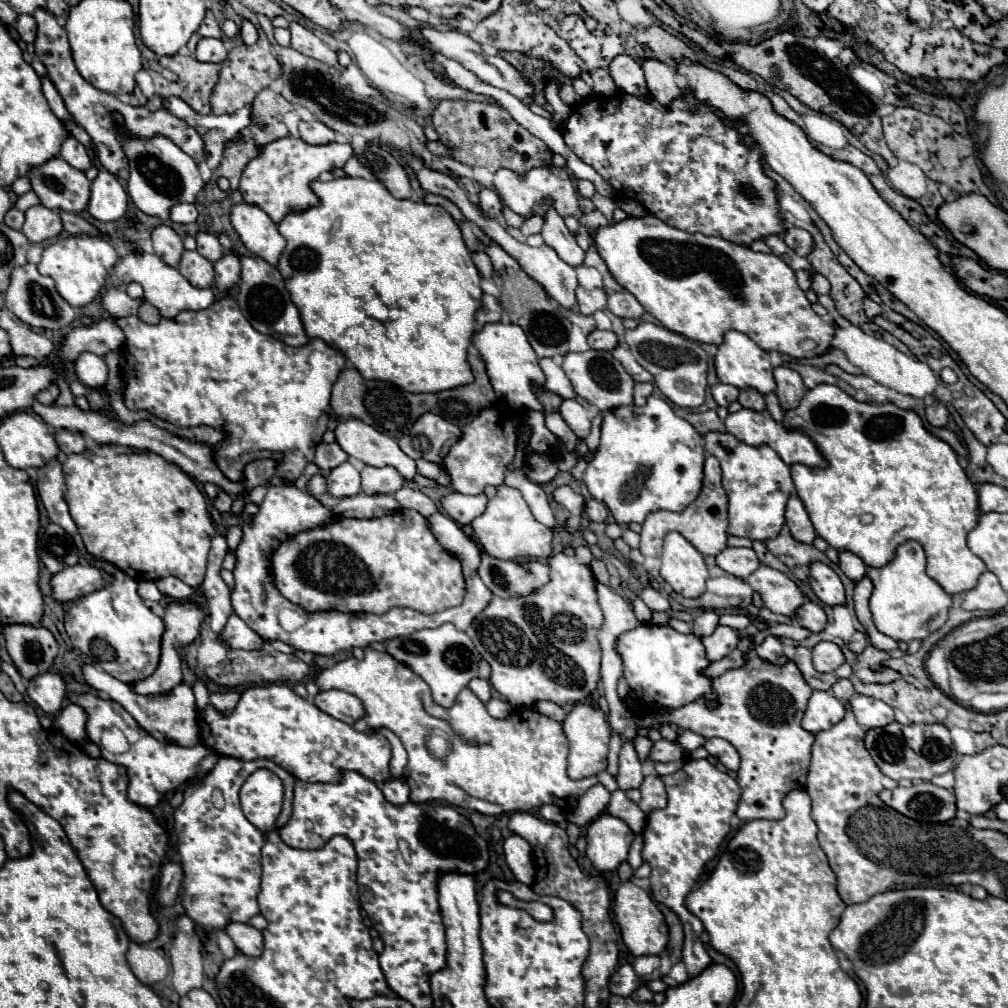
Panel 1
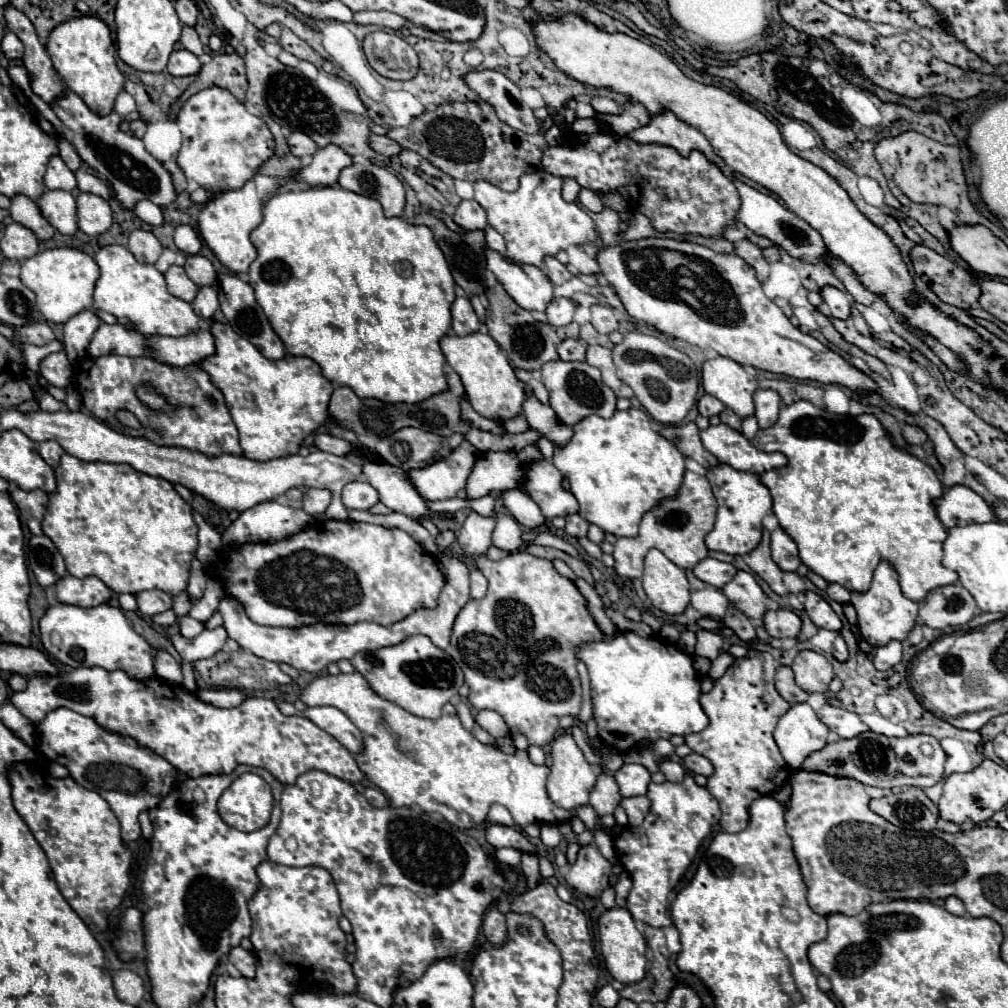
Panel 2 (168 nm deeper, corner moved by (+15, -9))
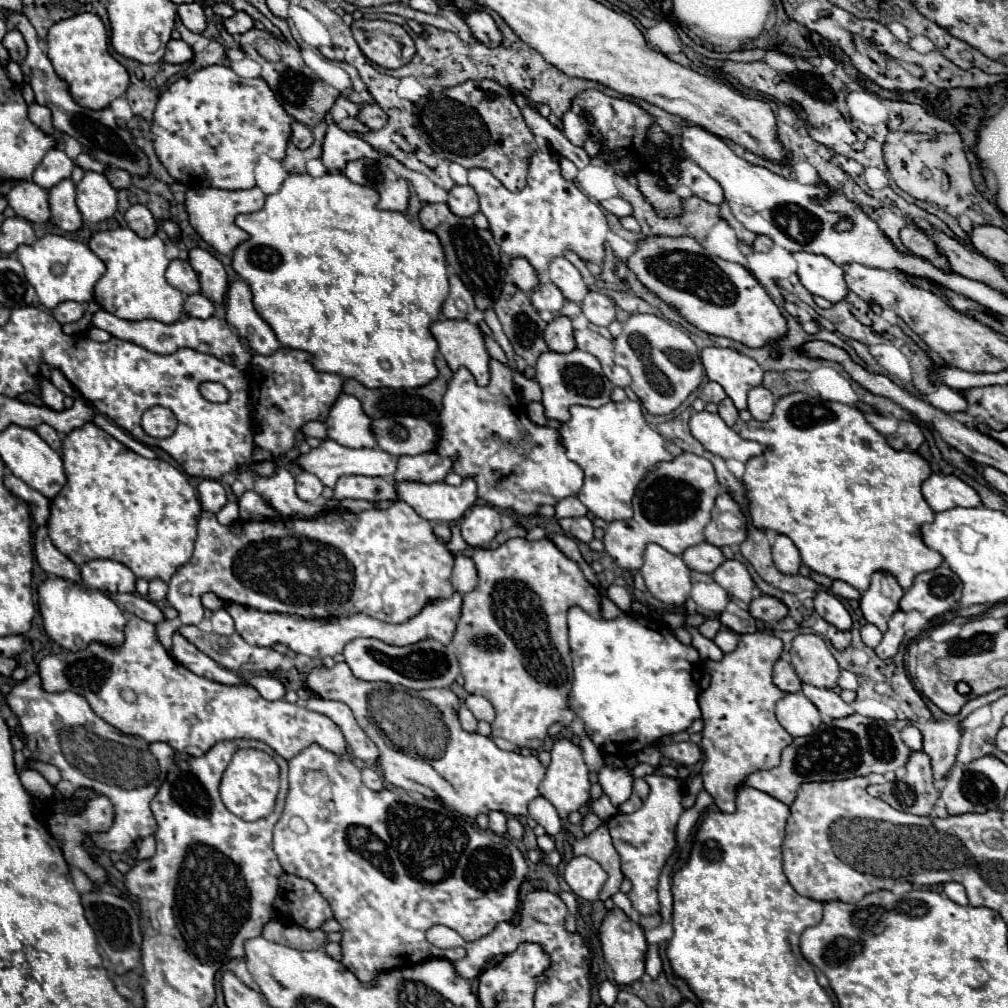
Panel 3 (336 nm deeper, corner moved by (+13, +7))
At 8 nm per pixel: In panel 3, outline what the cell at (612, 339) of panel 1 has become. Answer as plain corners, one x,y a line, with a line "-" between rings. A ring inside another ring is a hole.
557,316
553,318
545,332
543,332
545,344
553,352
571,352
575,350
575,338
573,338
573,326
567,316

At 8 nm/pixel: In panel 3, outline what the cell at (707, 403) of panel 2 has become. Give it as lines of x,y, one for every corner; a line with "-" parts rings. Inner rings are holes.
705,382
701,386
701,396
699,396
703,402
713,402
713,404
719,404
723,398
727,398
725,390
717,384
717,382

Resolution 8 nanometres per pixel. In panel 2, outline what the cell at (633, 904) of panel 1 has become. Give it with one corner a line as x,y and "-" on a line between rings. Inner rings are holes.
611,908
605,910
599,918
599,936
601,936
601,952
611,976
623,984
639,982
645,976
647,968
647,942
643,934
635,928
635,920
627,908

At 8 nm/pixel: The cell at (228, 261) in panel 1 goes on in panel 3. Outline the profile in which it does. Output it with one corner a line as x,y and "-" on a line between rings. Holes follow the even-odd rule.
191,294
183,304
183,312
187,318
205,320
215,314
215,304
211,304
211,300
207,300
203,294

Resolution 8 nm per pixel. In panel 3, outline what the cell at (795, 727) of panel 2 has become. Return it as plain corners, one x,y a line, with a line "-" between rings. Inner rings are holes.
803,692
797,694
785,694
777,702
777,722
793,736
809,736
819,724
821,716
815,704
803,696

